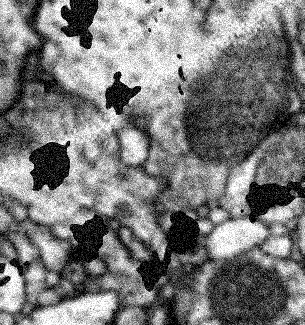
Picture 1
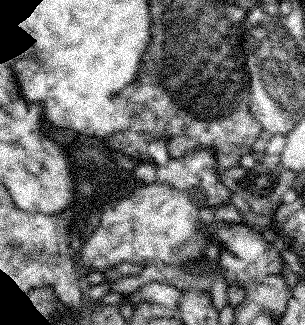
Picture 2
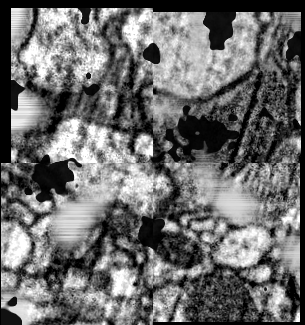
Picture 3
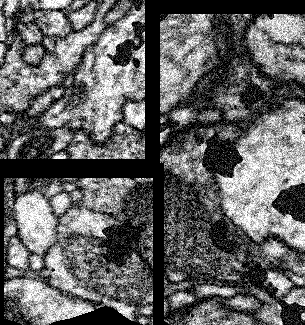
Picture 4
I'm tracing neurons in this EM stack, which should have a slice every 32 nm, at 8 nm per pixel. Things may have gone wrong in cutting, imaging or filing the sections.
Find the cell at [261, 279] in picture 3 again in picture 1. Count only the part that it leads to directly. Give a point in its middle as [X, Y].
[277, 247]

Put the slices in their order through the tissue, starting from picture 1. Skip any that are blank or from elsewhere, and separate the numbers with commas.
1, 4, 2, 3

